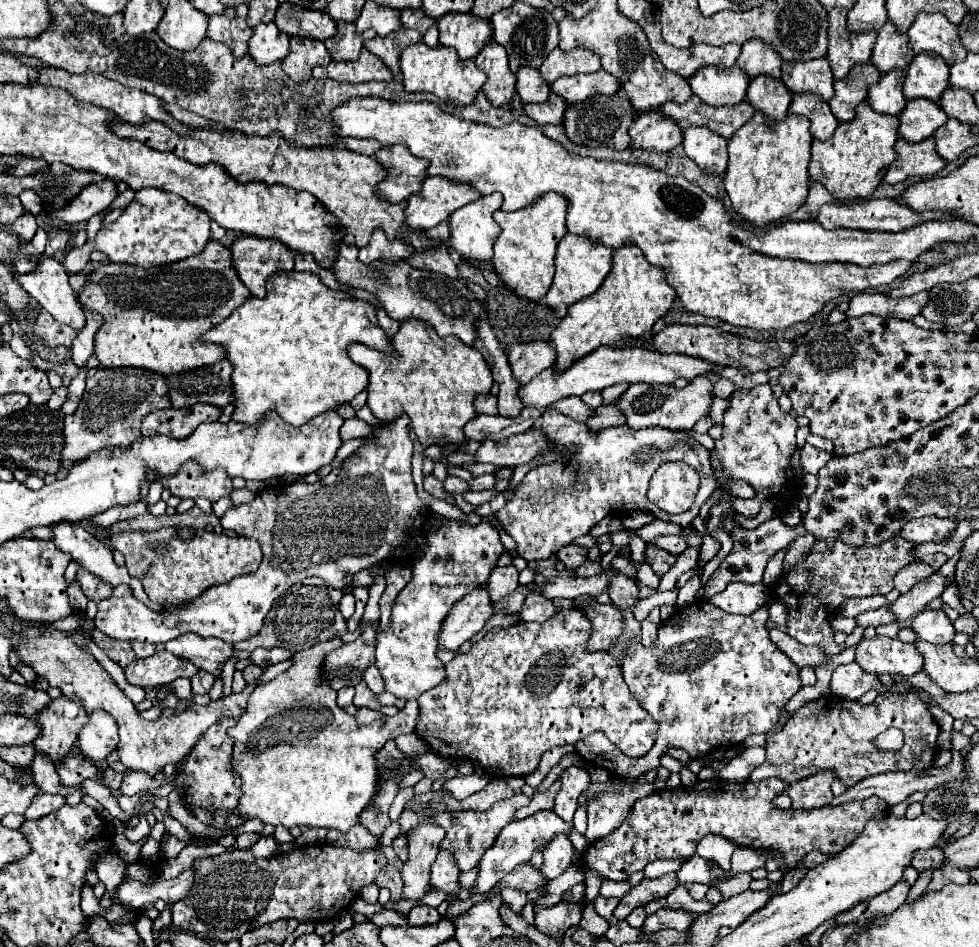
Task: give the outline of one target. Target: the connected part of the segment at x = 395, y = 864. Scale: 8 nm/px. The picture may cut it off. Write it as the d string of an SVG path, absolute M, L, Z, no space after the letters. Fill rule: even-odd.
M377 846L385 856L387 856L387 866L383 868L377 878L375 878L375 884L380 888L389 888L391 890L391 902L399 902L401 900L401 894L403 894L403 880L401 880L401 860L395 860L395 852L391 848L383 848L383 846Z

